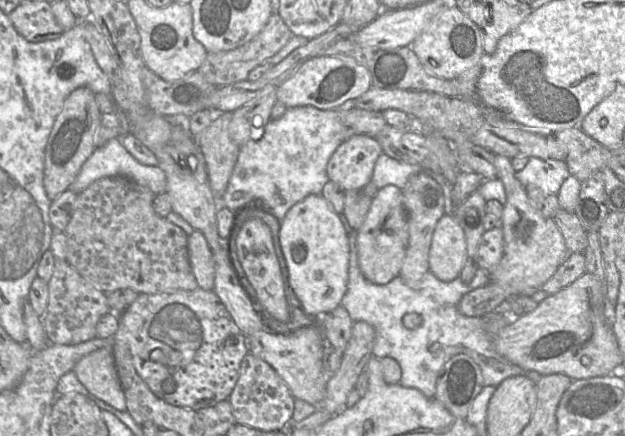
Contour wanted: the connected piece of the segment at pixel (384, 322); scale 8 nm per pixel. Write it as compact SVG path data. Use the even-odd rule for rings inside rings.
M351 227L351 233L348 234L349 277L340 306L347 310L353 322L364 321L374 327L376 339L373 356L379 359L391 357L399 363L402 386L416 388L427 398L435 398L437 378L445 362L458 353L468 355L478 364L484 386L495 388L508 377L524 375L524 369L500 356L493 347L494 337L514 316L489 314L484 317L469 317L456 308L470 289L479 289L490 282L490 274L486 270L479 269L469 285L463 281L461 273L456 279L445 282L431 271L423 275L418 289L409 287L401 275L384 285L373 284L364 277L359 267L357 233ZM410 312L421 316L421 324L412 329L403 323L404 315Z

